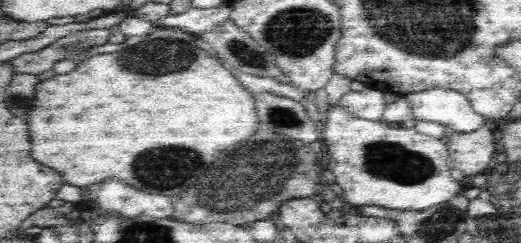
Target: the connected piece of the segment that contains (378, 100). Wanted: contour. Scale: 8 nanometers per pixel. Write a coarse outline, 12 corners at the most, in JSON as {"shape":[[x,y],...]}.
{"shape":[[360,86],[338,104],[355,116],[379,121],[383,91]]}

